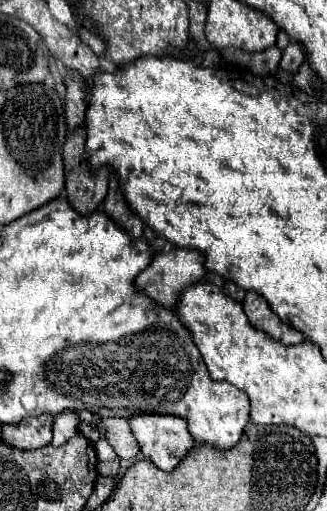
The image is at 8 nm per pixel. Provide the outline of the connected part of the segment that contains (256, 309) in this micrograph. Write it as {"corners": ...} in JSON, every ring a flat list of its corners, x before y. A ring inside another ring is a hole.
{"corners":[[248,291,246,297,244,297,242,307,244,307,244,313,246,313,248,321,256,329,268,333,274,341,284,341,288,345,304,341,304,335,300,331,296,331,294,327,292,329,288,327,288,331,286,331,286,325,278,319,276,313,270,313,270,307,268,307,268,303,266,303,266,299,262,295,258,295,254,291]]}

